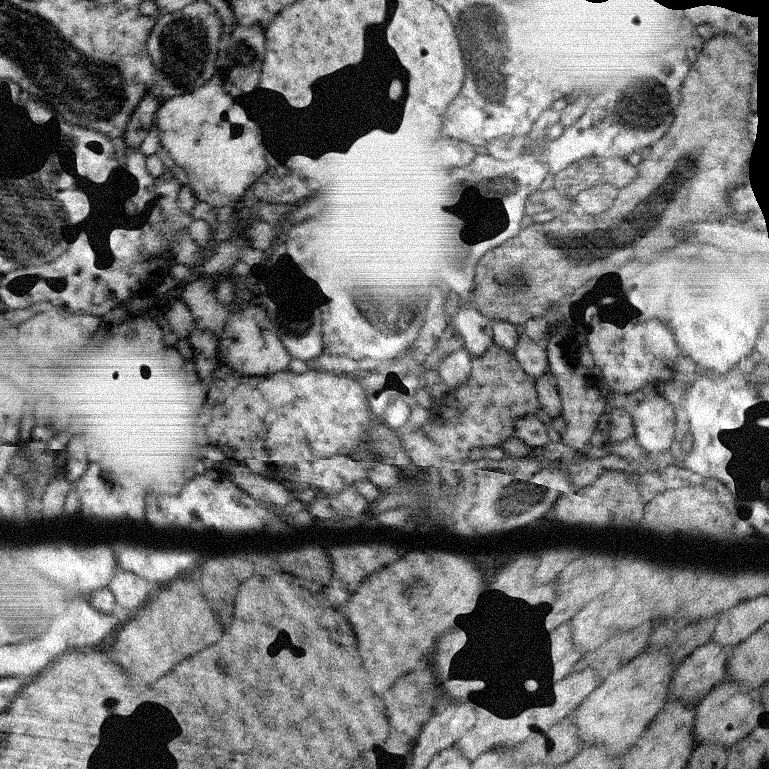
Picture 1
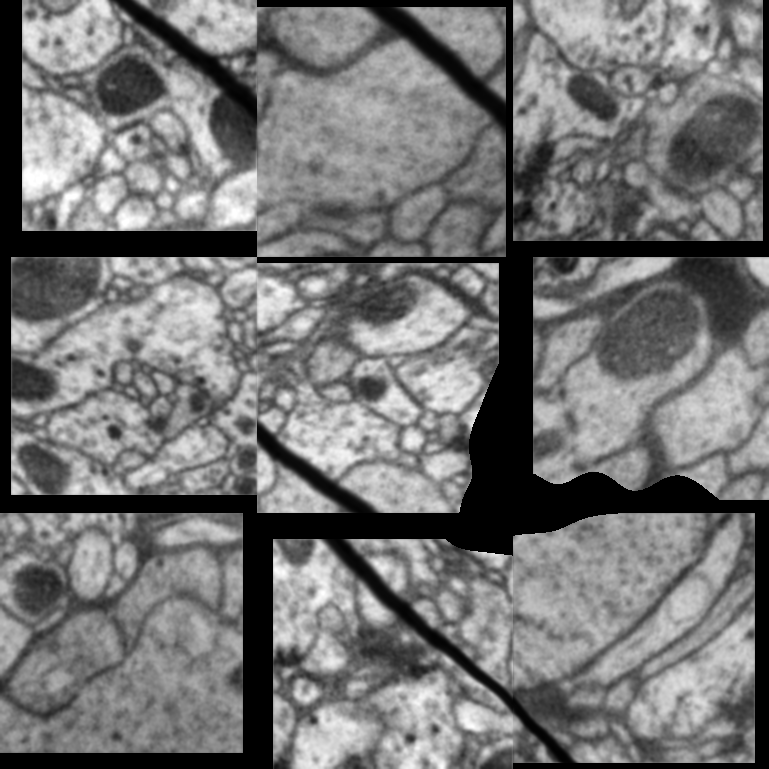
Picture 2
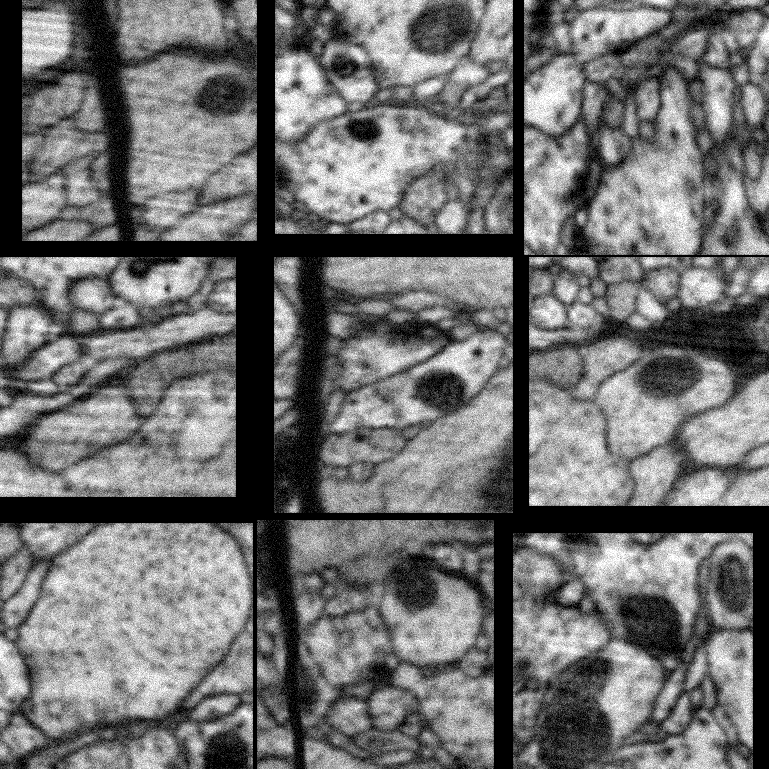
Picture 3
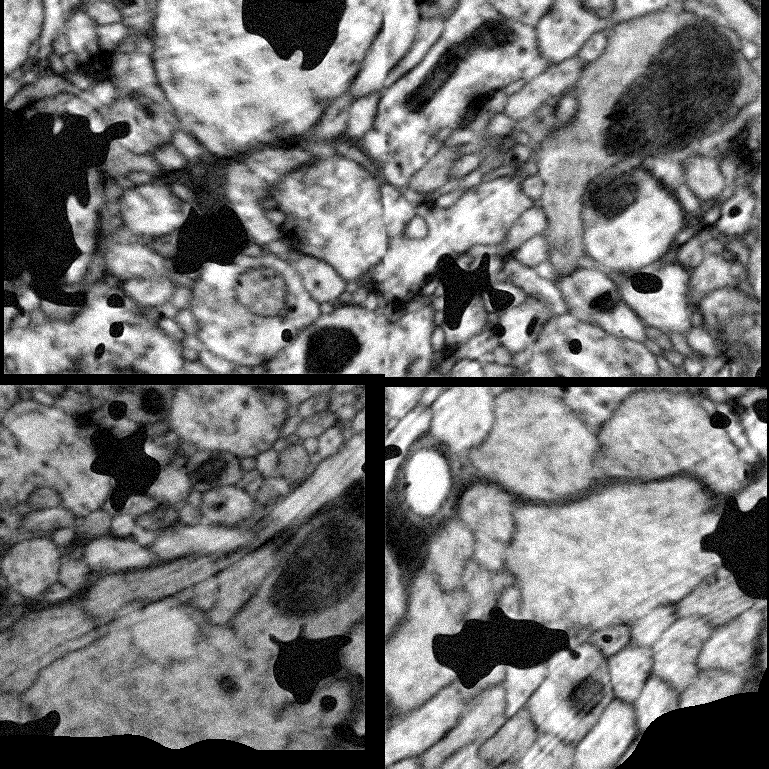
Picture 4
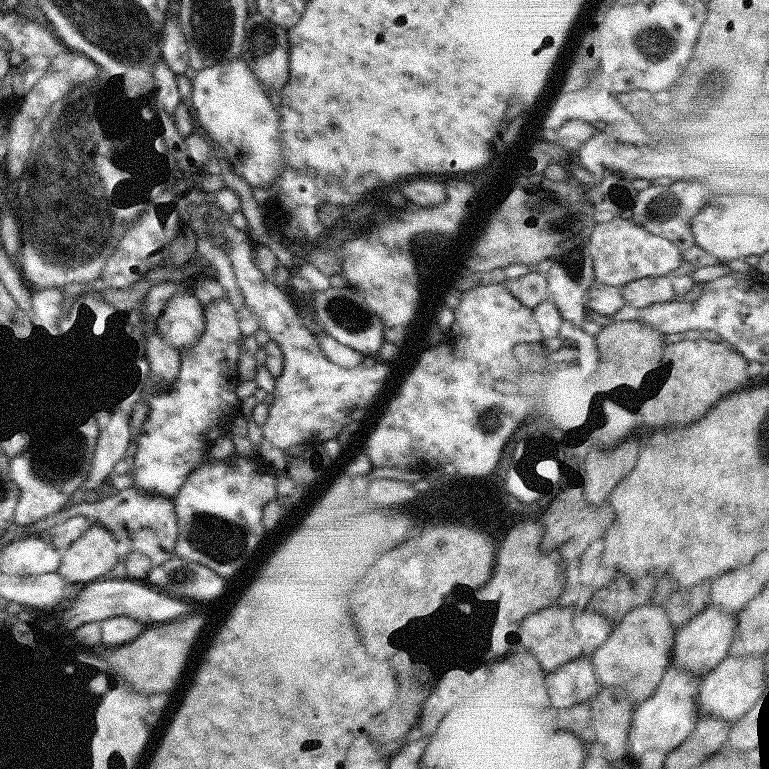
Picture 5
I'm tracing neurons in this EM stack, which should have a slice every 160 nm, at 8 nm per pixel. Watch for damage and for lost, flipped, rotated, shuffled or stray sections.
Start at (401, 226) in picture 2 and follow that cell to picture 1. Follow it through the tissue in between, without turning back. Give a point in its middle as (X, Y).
(735, 627)

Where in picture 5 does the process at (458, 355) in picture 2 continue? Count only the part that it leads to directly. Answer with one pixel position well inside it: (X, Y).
(646, 292)

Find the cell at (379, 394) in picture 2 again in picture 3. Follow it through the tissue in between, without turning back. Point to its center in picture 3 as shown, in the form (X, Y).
(352, 718)

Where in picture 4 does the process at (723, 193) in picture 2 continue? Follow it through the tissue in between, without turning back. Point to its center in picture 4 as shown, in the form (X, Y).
(702, 176)

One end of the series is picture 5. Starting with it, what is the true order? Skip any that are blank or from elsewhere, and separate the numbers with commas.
5, 1, 3, 4, 2

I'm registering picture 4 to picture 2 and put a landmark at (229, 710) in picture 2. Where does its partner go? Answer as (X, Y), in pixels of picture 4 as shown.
(193, 722)

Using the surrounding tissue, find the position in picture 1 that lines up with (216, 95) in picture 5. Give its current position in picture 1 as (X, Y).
(187, 122)

